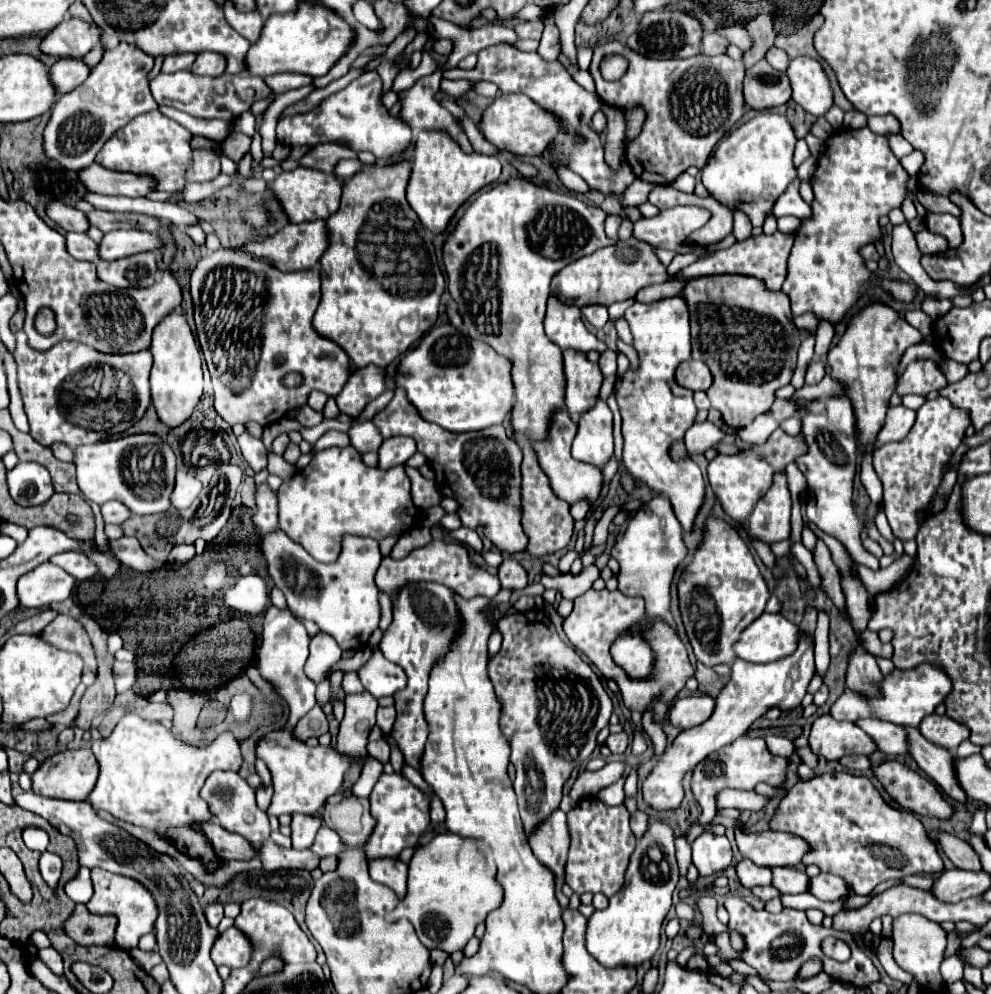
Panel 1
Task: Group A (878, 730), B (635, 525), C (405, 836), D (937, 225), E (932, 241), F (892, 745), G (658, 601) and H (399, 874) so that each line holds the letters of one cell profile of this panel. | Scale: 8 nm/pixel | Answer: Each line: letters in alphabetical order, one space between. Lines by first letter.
A F
B G
C
D
E
H

